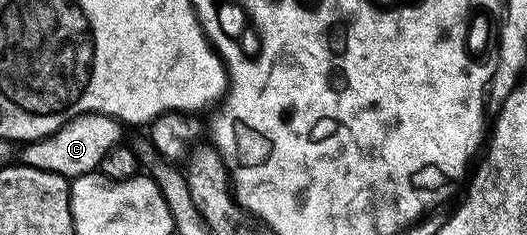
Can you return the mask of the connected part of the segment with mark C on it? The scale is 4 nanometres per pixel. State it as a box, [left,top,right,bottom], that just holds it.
[20,112,121,180]

